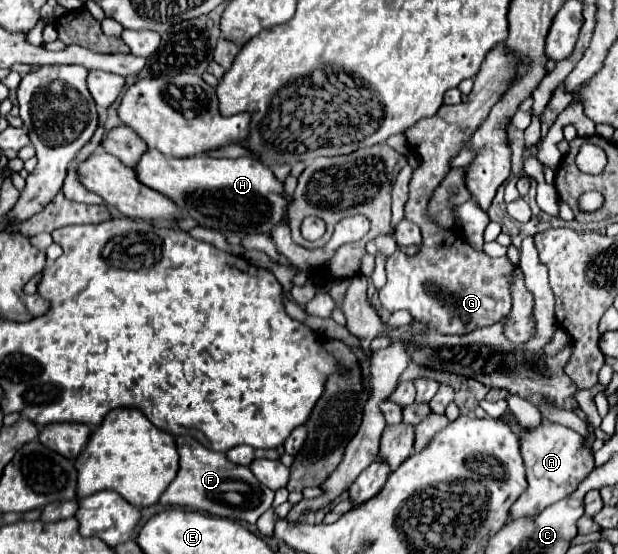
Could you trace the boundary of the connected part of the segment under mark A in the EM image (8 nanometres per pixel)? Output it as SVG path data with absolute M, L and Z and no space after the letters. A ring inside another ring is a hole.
M517 419L517 429L519 429L519 443L521 443L521 457L523 465L527 469L527 489L519 495L519 499L511 507L511 519L517 517L533 517L537 515L543 507L571 495L577 485L593 471L595 461L593 461L593 451L589 445L585 445L585 437L581 437L577 431L551 423L551 421L541 421L537 427L523 427Z

